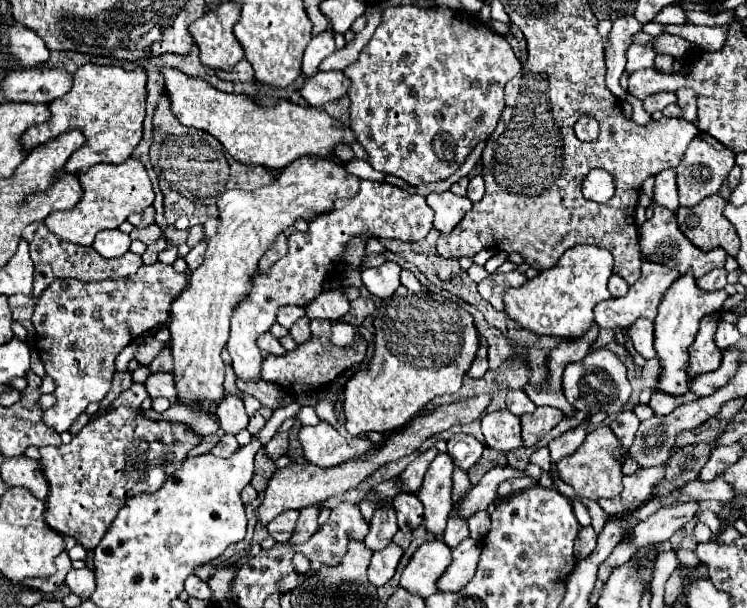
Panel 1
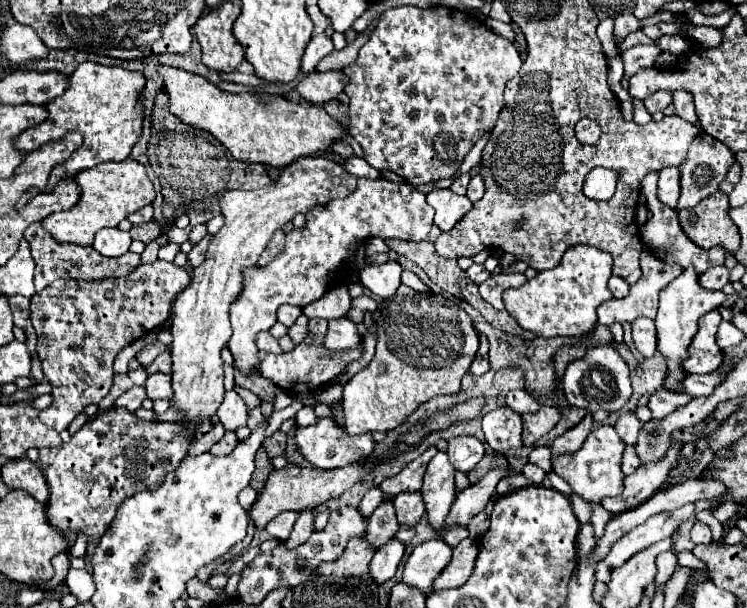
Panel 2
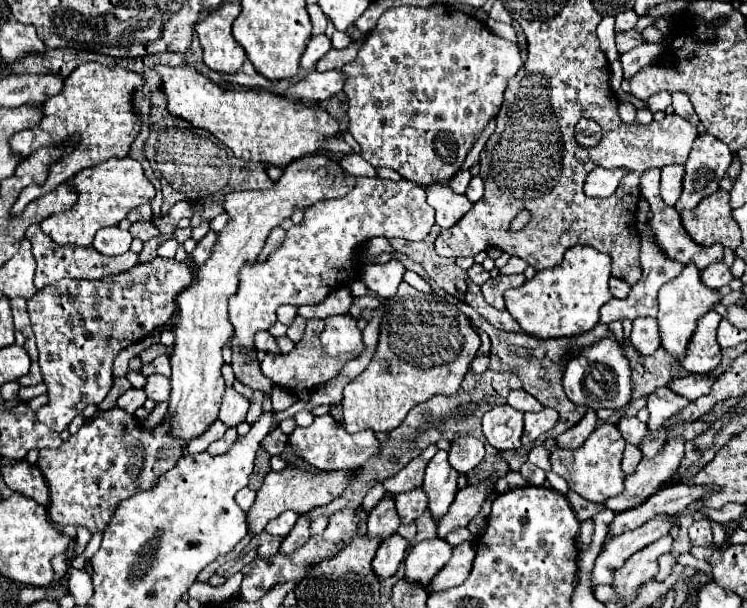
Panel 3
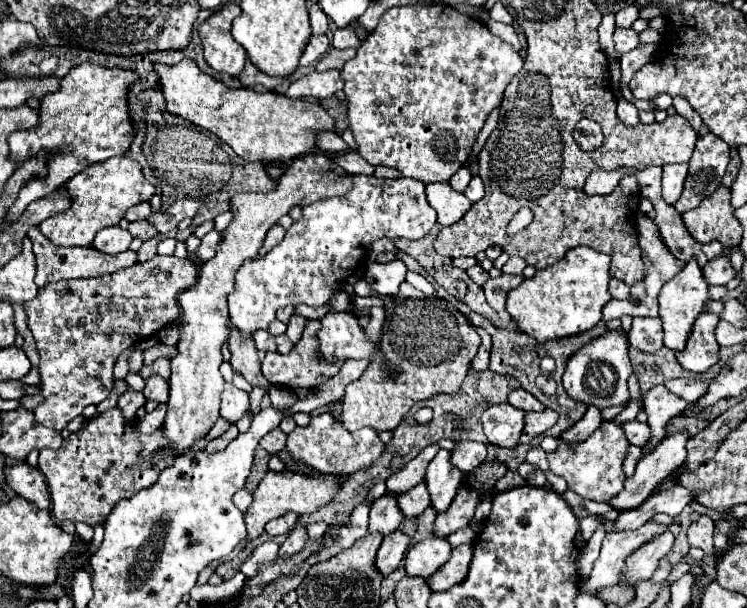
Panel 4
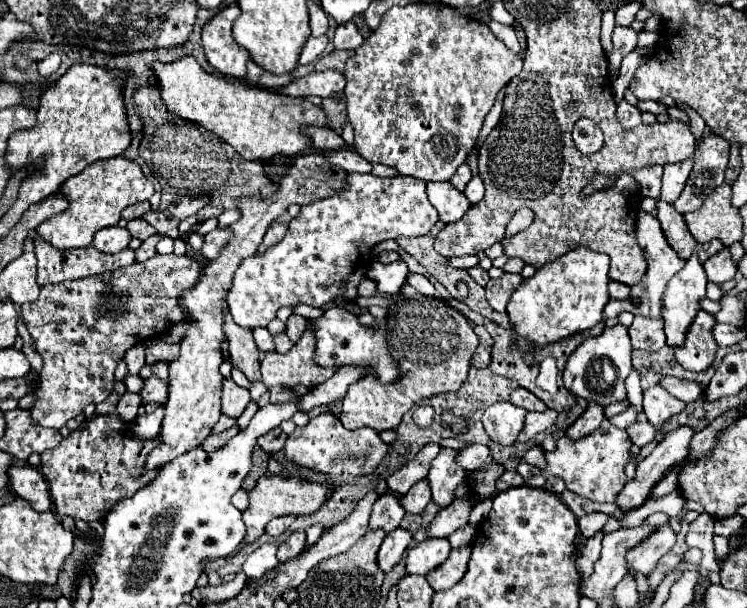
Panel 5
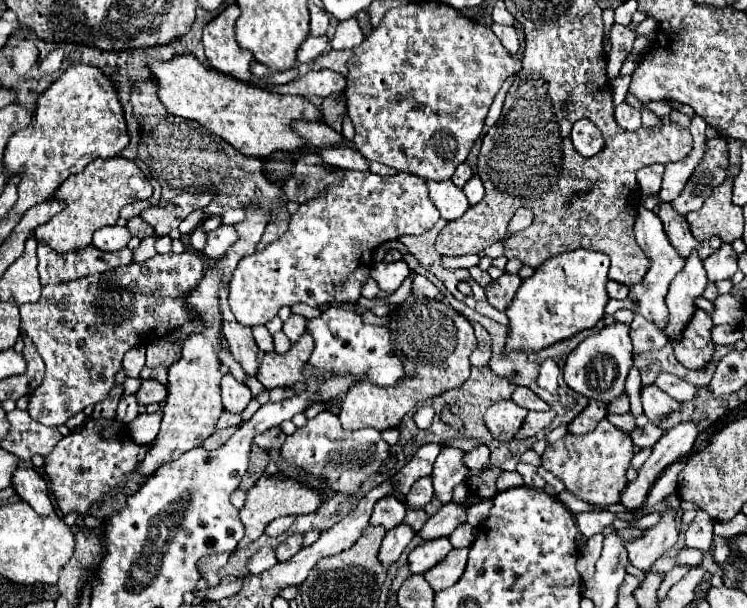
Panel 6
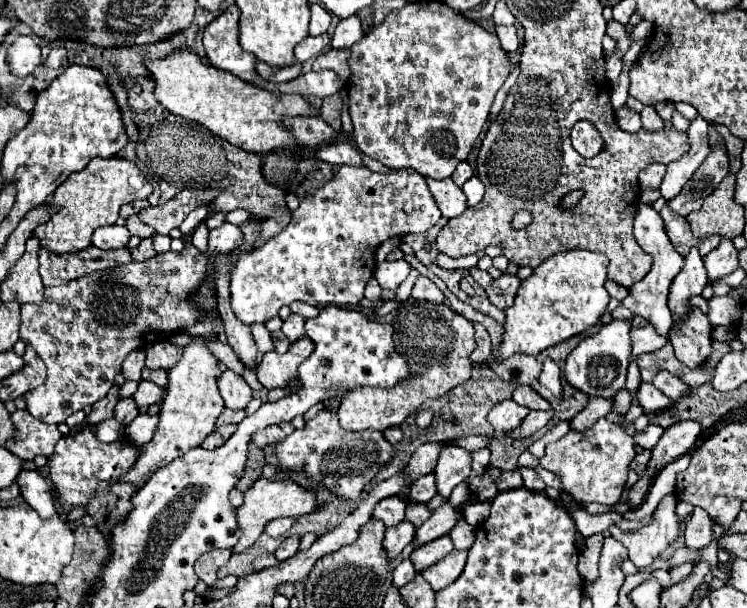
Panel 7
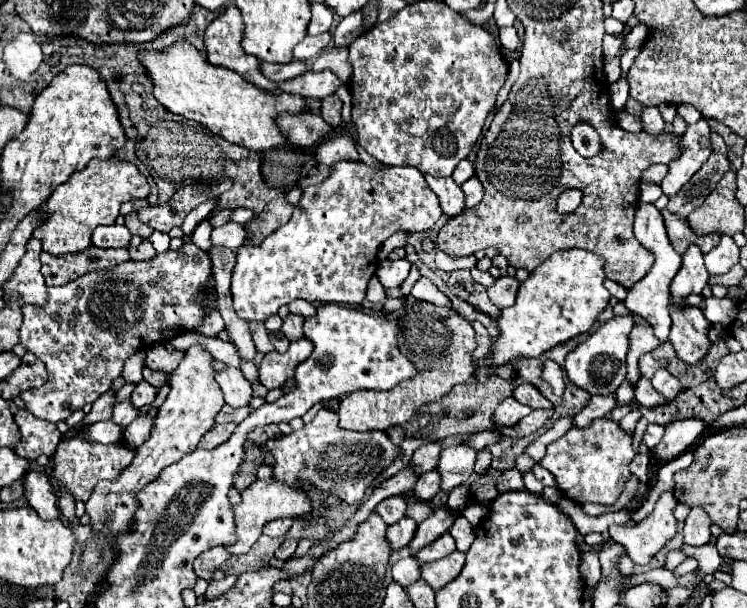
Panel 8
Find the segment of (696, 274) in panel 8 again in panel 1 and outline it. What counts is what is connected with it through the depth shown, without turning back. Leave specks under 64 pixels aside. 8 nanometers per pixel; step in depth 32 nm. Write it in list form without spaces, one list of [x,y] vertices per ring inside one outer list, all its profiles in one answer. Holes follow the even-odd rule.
[[[686,272],[684,276],[676,278],[672,282],[672,286],[666,290],[666,294],[660,300],[658,316],[654,320],[654,324],[656,324],[656,354],[662,360],[662,368],[664,368],[658,390],[664,390],[674,396],[688,392],[688,372],[686,372],[688,346],[692,344],[692,340],[698,332],[700,318],[710,314],[712,310],[720,308],[722,304],[724,304],[724,290],[718,290],[718,292],[700,290],[692,272]]]

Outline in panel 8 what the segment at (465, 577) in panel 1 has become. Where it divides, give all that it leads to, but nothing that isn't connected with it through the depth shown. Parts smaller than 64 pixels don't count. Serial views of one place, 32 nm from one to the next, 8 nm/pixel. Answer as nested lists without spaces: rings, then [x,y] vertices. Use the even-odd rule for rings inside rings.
[[[456,550],[456,552],[444,556],[444,558],[436,560],[436,562],[422,564],[420,566],[422,578],[430,584],[430,588],[438,590],[438,588],[442,588],[444,584],[448,584],[450,580],[454,580],[460,574],[460,570],[464,566],[464,558],[466,558],[466,554]]]

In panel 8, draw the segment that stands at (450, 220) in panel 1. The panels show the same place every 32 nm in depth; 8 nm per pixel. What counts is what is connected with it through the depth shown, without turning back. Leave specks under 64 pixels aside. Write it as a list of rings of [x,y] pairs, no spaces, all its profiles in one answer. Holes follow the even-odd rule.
[[[426,176],[426,182],[432,188],[432,192],[438,194],[444,214],[456,216],[456,214],[460,214],[464,210],[464,192],[450,176],[446,176],[446,178]]]

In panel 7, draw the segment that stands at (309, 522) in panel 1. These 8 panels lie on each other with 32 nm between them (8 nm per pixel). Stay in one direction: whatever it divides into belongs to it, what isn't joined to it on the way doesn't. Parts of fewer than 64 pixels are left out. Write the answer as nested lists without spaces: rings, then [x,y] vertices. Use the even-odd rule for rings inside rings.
[[[290,536],[290,538],[286,538],[280,546],[278,546],[278,550],[274,552],[274,556],[278,558],[278,560],[288,560],[288,558],[292,558],[294,554],[296,554],[296,550],[298,550],[298,542],[300,542],[300,538],[296,536]]]

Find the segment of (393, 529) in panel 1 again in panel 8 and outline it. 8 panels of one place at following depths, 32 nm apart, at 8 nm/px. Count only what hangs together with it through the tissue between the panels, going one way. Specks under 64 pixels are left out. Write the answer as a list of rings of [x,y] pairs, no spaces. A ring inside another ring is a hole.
[[[392,496],[388,500],[382,500],[376,506],[376,512],[382,516],[382,520],[386,524],[394,524],[394,522],[398,522],[406,514],[406,506],[408,506],[406,496]]]

